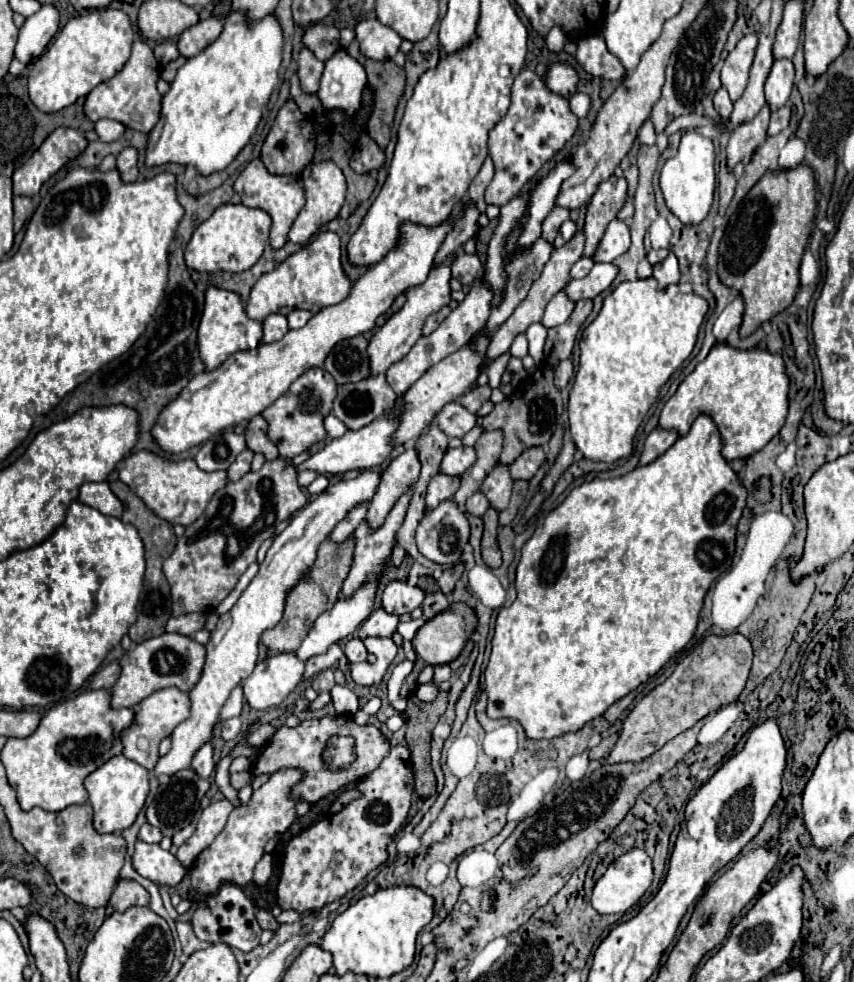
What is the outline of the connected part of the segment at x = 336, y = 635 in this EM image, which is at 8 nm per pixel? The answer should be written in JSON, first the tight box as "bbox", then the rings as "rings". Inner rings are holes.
{"bbox":[295,578,377,662],"rings":[[[371,578],[363,588],[359,588],[359,590],[351,596],[351,600],[339,598],[331,610],[323,612],[323,614],[315,620],[315,624],[311,626],[311,630],[309,630],[309,634],[305,636],[303,644],[299,646],[299,650],[295,650],[295,656],[305,662],[305,660],[309,660],[309,658],[315,656],[315,654],[327,652],[327,648],[329,648],[331,644],[337,644],[339,640],[343,640],[343,638],[347,638],[349,634],[353,634],[355,628],[371,614],[375,590],[377,590],[377,578]]]}

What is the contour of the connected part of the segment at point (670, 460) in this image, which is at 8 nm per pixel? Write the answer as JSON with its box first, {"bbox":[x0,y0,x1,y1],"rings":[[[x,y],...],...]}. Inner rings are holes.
{"bbox":[485,414,747,740],"rings":[[[701,414],[691,430],[677,438],[677,442],[661,454],[653,464],[637,466],[633,472],[613,478],[613,480],[593,480],[585,482],[569,492],[569,496],[563,500],[561,506],[557,506],[539,526],[533,536],[523,546],[523,556],[517,566],[517,600],[509,608],[501,608],[499,616],[495,620],[495,634],[491,640],[491,656],[489,664],[485,668],[485,692],[489,696],[487,702],[487,716],[489,718],[509,718],[517,720],[525,736],[531,740],[541,738],[557,738],[569,732],[581,730],[587,722],[601,716],[611,704],[627,696],[631,690],[635,690],[639,684],[647,682],[651,676],[655,676],[661,666],[675,656],[685,644],[693,638],[699,612],[703,606],[703,598],[711,586],[711,582],[731,566],[731,558],[735,552],[735,534],[737,534],[737,522],[741,518],[741,512],[745,508],[747,490],[741,486],[737,474],[731,470],[729,462],[721,456],[721,436],[715,426],[715,422]]]}

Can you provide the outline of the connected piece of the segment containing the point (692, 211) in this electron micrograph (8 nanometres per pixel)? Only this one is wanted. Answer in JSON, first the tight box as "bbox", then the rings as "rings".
{"bbox":[659,132,715,226],"rings":[[[683,132],[679,150],[669,158],[659,174],[659,186],[665,196],[667,208],[685,224],[695,226],[709,214],[715,192],[715,148],[711,138],[699,136],[695,132]]]}

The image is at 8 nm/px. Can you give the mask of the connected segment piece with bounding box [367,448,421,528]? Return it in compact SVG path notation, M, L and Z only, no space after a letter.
M409 448L403 454L399 454L383 470L381 484L379 484L377 494L371 500L369 512L367 512L367 522L373 528L383 524L385 516L389 514L389 510L393 508L397 498L417 480L419 470L421 470L421 462L419 462L419 452L415 448Z

